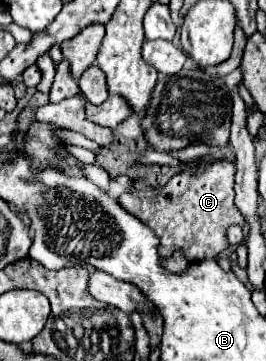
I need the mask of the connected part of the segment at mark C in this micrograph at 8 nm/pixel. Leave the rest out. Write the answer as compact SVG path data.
M200 161L200 165L186 165L180 175L174 175L164 187L136 187L118 197L118 203L146 227L152 227L160 239L158 255L170 257L182 251L190 263L202 259L216 259L228 249L226 231L230 225L242 225L244 217L235 205L234 173L236 167L228 161Z

